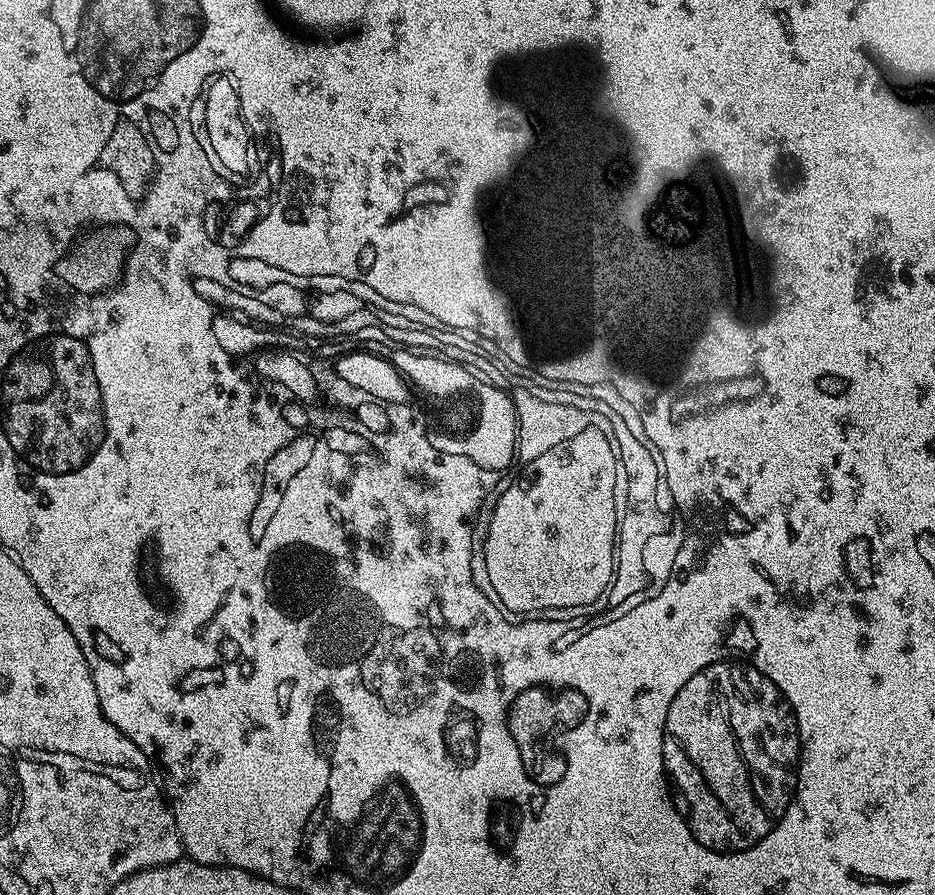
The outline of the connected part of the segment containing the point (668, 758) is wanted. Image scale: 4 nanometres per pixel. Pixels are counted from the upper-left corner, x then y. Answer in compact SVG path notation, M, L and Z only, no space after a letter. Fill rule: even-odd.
M666 710L666 723L660 728L660 780L664 780L664 796L668 796L668 804L672 804L672 812L680 816L680 824L688 828L688 836L692 836L692 844L696 848L704 848L704 852L712 852L712 856L744 856L744 852L752 852L756 848L756 840L740 828L740 820L732 816L732 808L720 800L720 792L710 787L710 782L702 778L702 770L694 766L694 758L674 738L674 710Z

